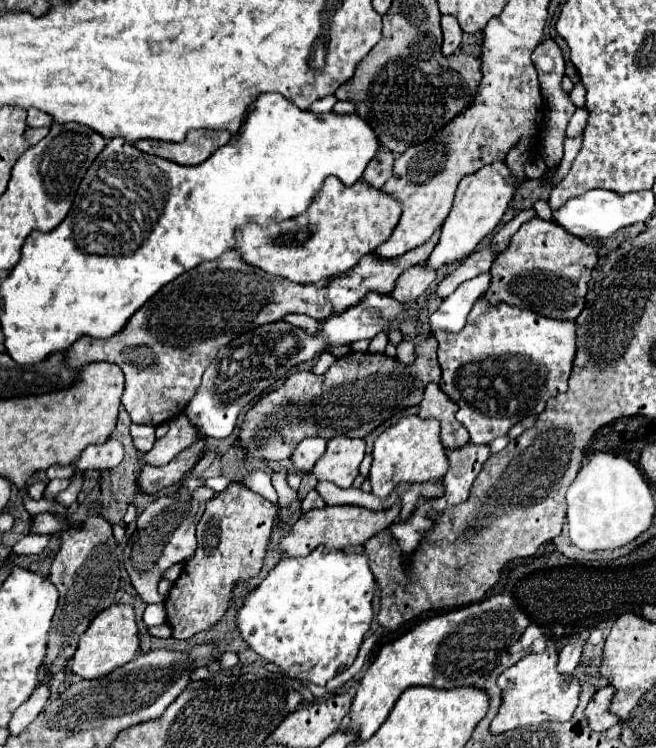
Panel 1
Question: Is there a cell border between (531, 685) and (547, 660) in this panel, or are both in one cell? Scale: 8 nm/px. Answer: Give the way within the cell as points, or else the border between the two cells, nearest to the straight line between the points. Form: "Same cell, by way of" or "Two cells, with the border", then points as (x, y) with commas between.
Same cell, by way of (535, 672)

